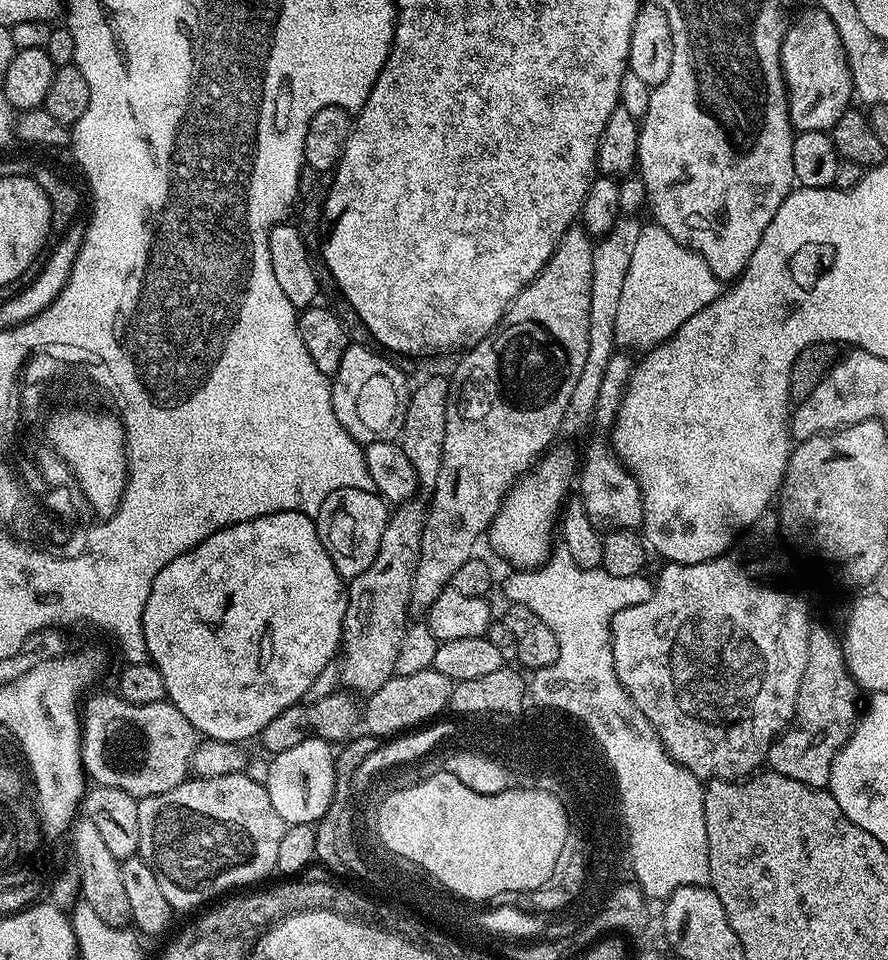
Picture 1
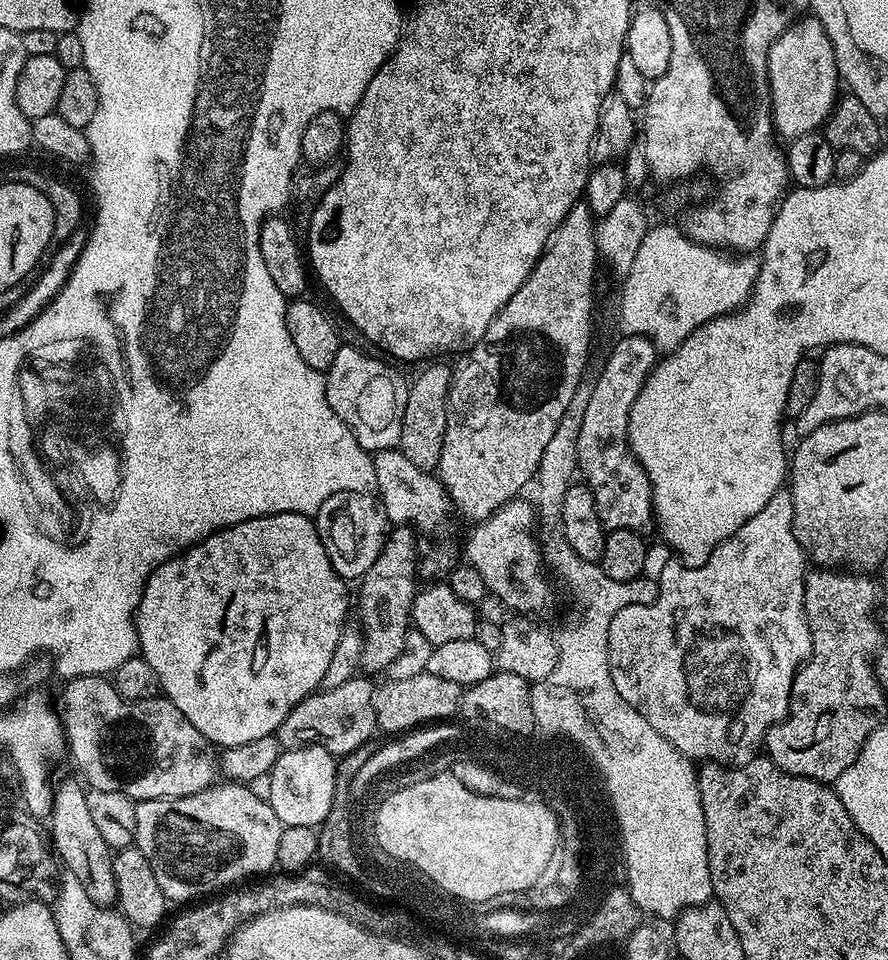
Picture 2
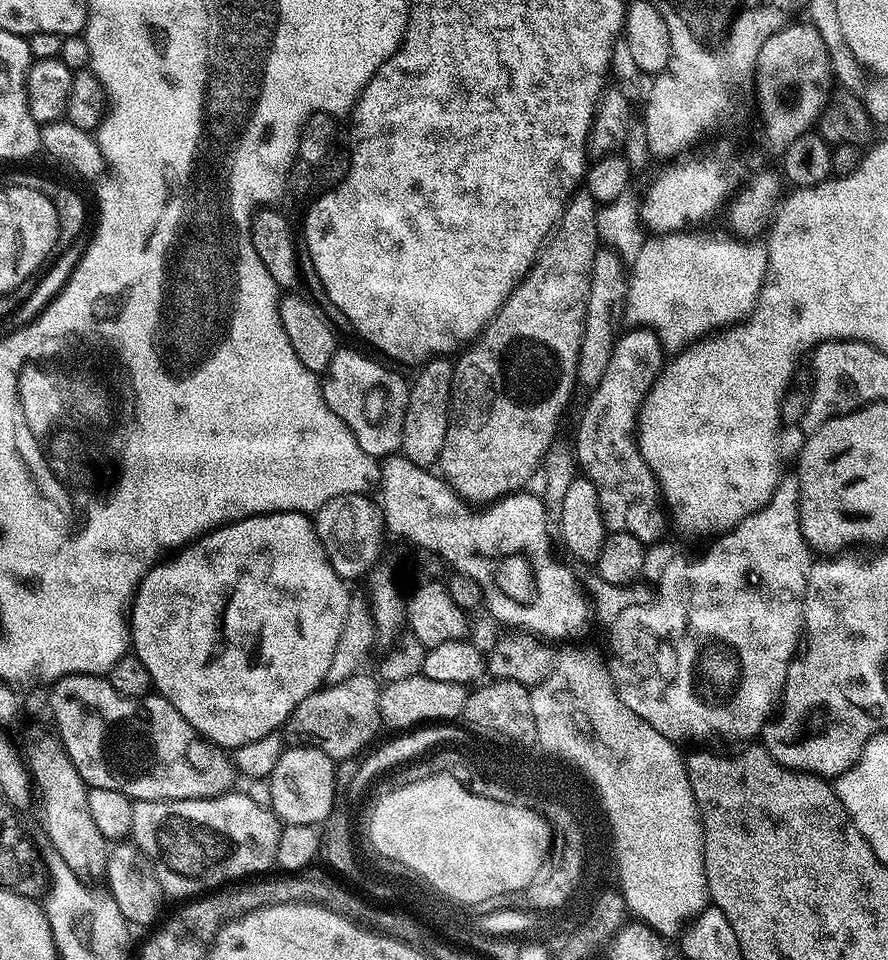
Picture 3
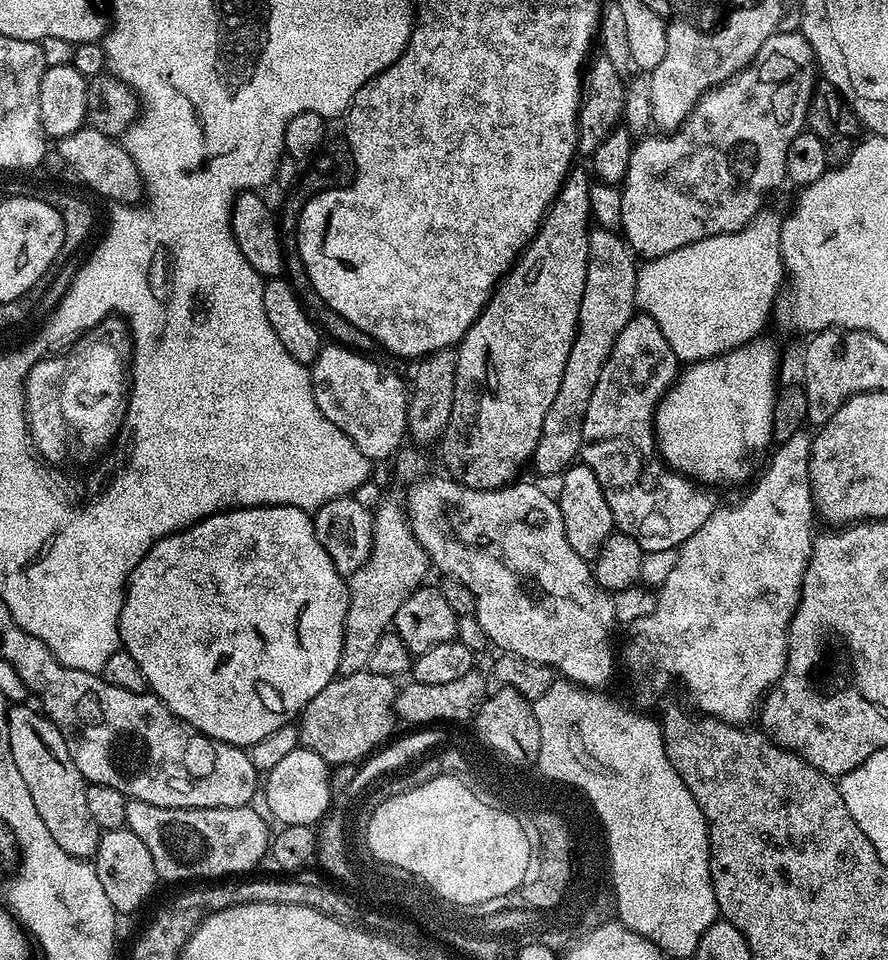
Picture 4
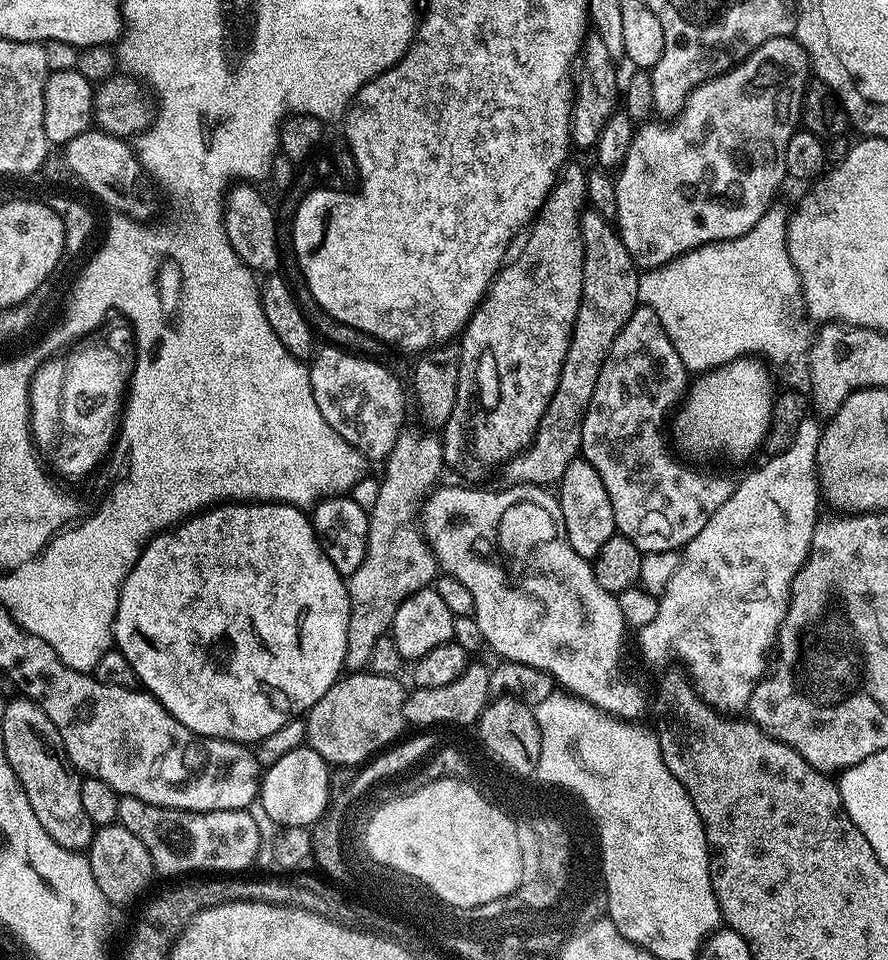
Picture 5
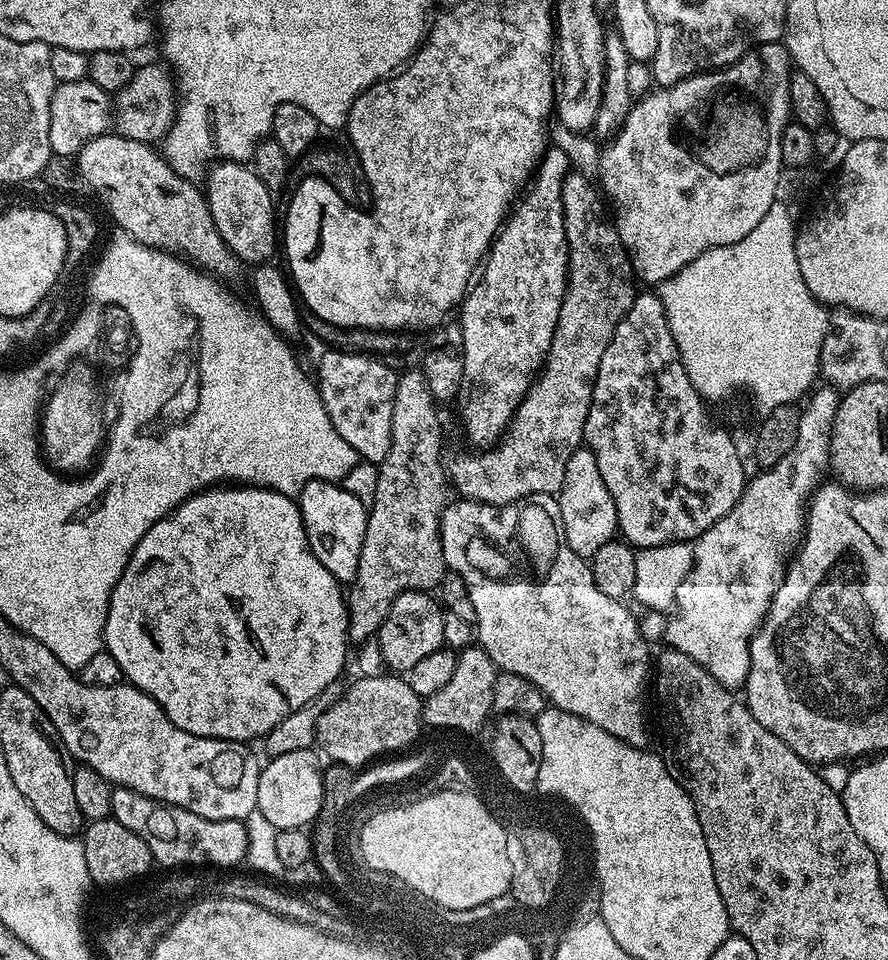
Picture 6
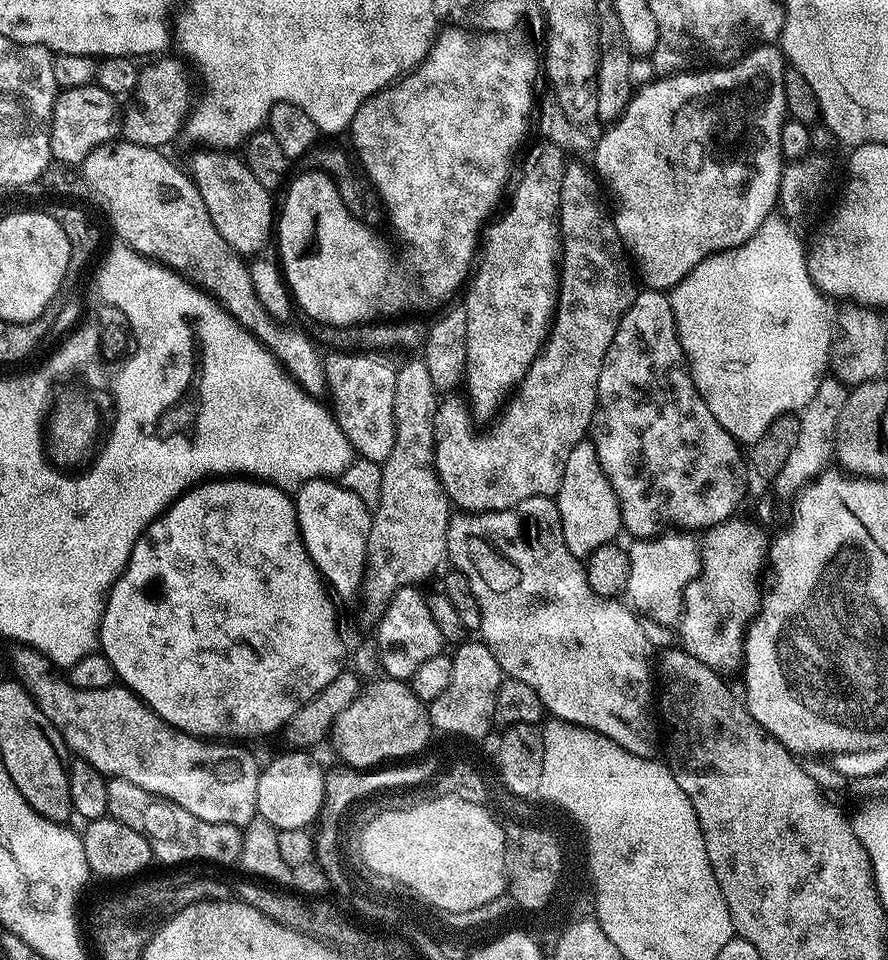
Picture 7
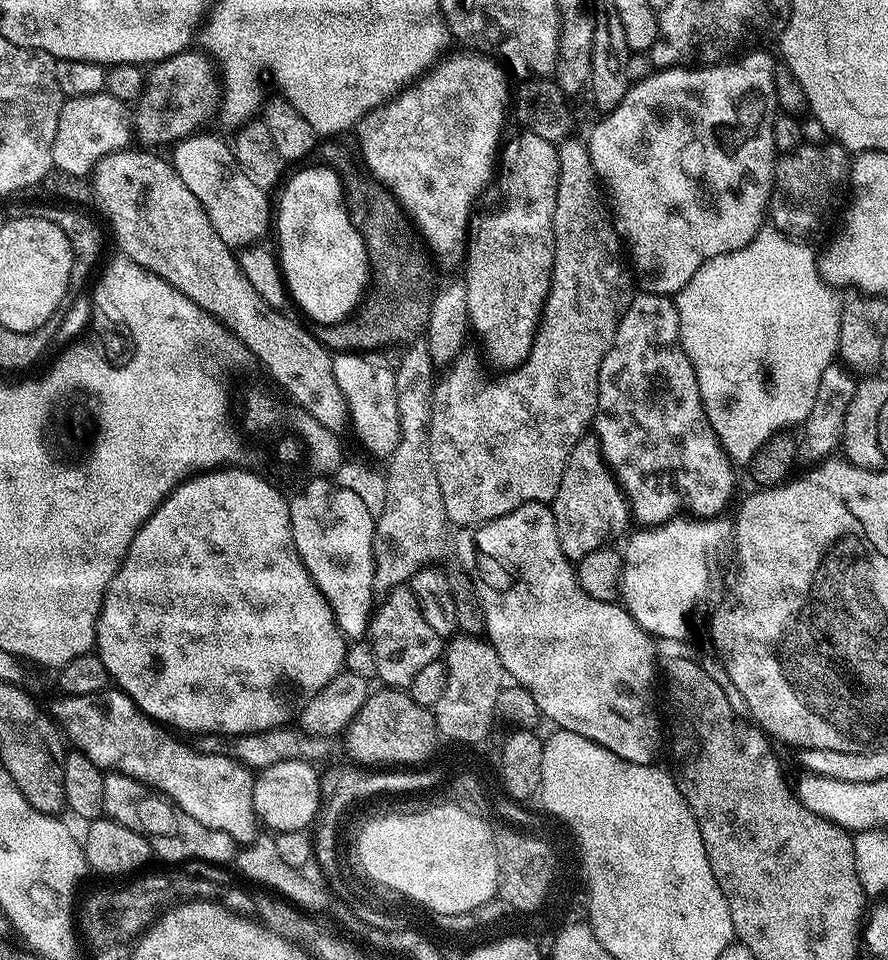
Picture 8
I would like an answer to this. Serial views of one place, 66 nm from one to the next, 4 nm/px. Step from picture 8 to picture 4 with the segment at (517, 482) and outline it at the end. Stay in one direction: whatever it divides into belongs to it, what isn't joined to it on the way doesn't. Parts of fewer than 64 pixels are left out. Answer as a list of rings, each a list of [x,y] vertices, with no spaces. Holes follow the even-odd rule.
[[[593,227],[588,233],[588,265],[586,266],[586,290],[582,294],[582,306],[576,319],[576,337],[570,346],[570,358],[562,374],[562,386],[550,410],[546,410],[546,422],[542,422],[542,434],[534,450],[530,464],[544,476],[559,477],[580,455],[582,422],[586,418],[586,406],[590,406],[590,394],[598,386],[598,374],[614,350],[618,334],[630,322],[636,306],[636,274],[638,260],[628,241],[619,231]]]

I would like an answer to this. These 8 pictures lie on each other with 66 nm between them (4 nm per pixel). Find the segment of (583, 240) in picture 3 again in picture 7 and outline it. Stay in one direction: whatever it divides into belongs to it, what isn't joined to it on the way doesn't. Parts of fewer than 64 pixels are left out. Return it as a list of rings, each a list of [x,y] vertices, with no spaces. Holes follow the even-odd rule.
[[[536,142],[524,156],[520,181],[512,192],[512,205],[509,206],[508,213],[500,217],[497,215],[483,229],[482,239],[478,244],[479,263],[475,265],[474,275],[467,285],[464,297],[468,335],[466,385],[468,384],[469,394],[476,400],[498,400],[504,391],[506,394],[519,385],[547,339],[556,308],[556,293],[560,290],[559,262],[562,253],[558,217],[565,163],[564,149],[556,144]]]

